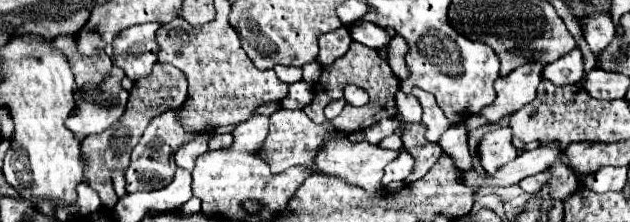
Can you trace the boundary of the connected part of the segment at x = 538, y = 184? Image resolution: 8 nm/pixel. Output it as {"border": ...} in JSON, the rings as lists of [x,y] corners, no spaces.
{"border":[[[542,172],[542,174],[536,174],[536,176],[528,176],[524,178],[518,186],[524,190],[524,192],[530,192],[530,194],[536,194],[542,190],[542,186],[546,184],[546,180],[550,178],[548,172]]]}

